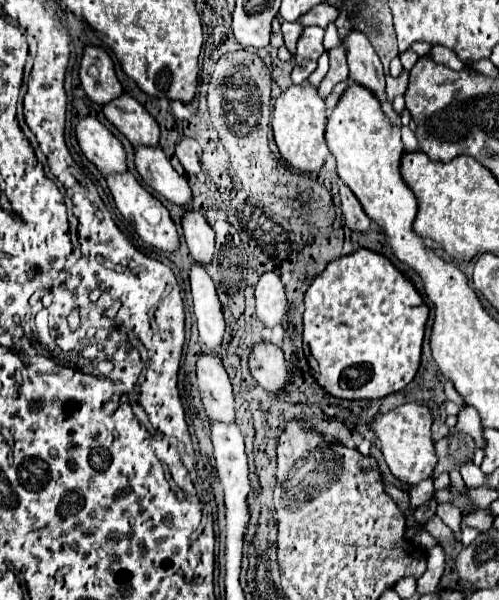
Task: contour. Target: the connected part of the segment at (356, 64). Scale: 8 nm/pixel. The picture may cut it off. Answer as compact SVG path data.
M351 31L345 39L345 47L347 47L347 61L349 61L349 79L353 83L359 83L361 87L369 89L371 93L375 93L389 123L393 127L401 127L401 119L393 111L393 103L385 95L383 65L381 65L377 53L373 51L369 39L359 31Z

